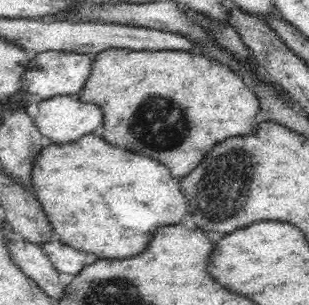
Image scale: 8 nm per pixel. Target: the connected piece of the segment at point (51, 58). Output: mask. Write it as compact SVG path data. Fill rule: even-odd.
M72 51L37 53L24 74L26 90L42 100L55 96L78 97L89 78L92 62L86 54Z

